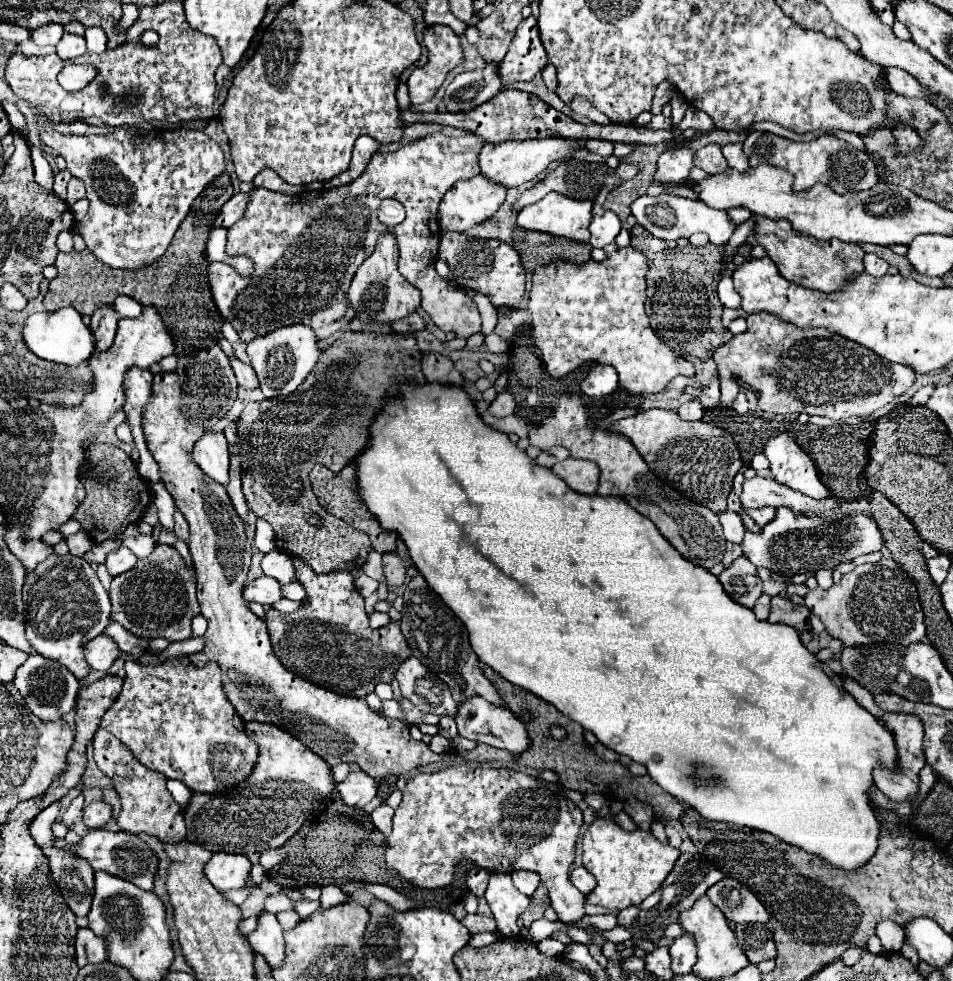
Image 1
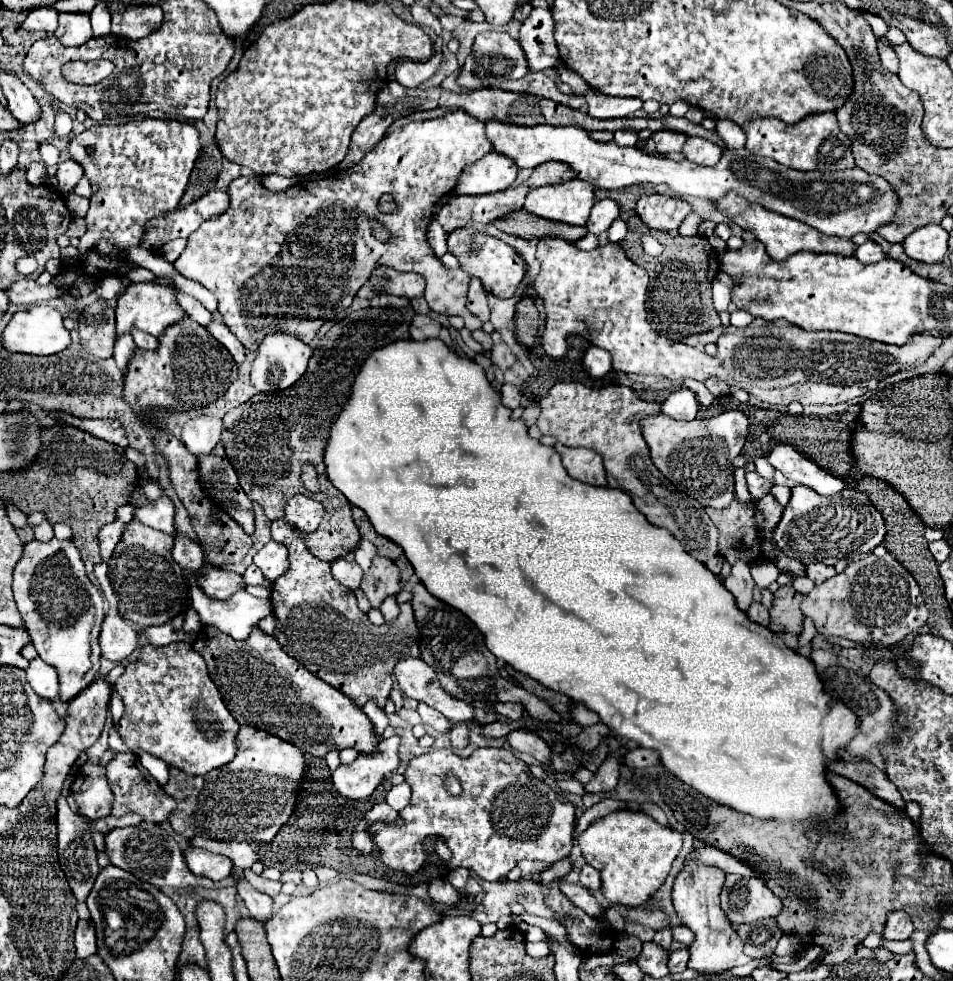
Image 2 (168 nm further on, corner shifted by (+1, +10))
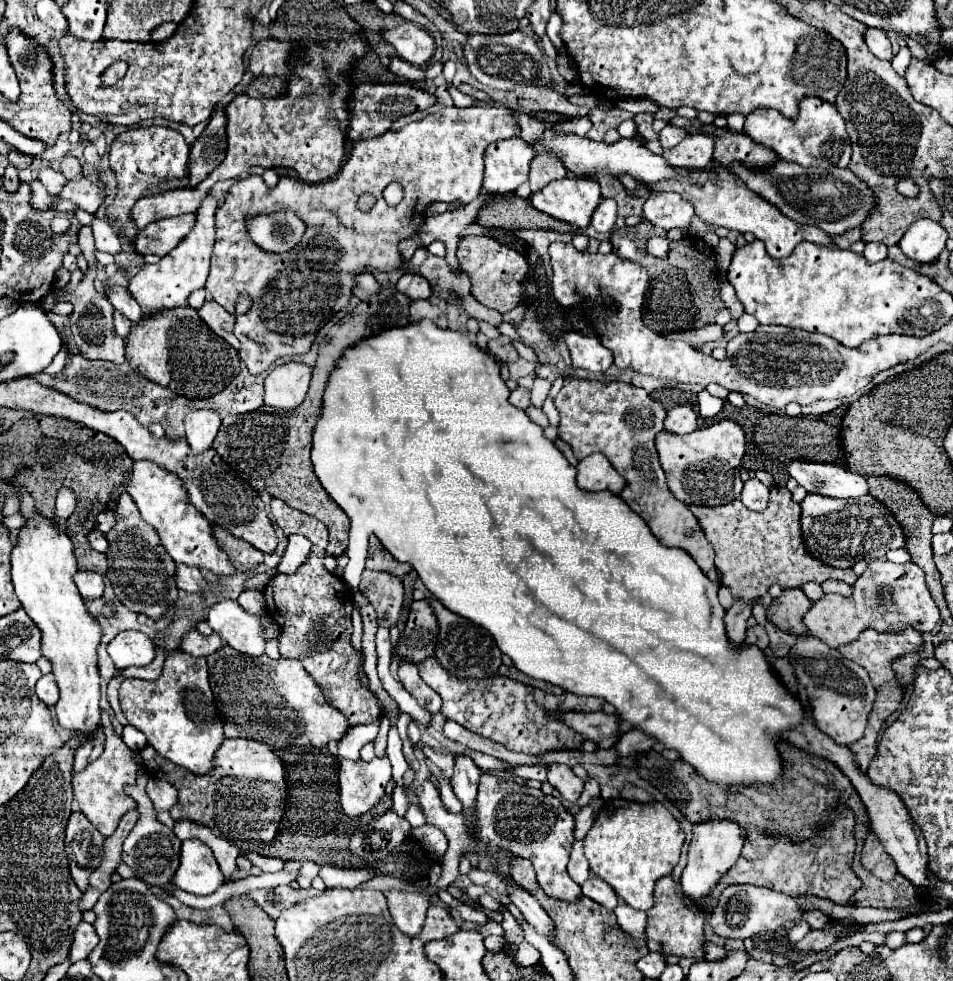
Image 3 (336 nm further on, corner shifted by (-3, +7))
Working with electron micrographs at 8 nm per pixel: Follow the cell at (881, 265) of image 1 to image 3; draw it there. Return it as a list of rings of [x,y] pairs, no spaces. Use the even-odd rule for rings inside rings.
[[[870,242],[870,244],[866,244],[864,258],[868,262],[880,262],[880,260],[884,260],[886,258],[886,244],[882,244],[882,242]]]

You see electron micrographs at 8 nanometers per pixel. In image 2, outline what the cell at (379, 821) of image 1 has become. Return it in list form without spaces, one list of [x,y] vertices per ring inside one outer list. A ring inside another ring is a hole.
[[[382,801],[382,803],[376,803],[368,813],[366,813],[366,821],[370,821],[370,823],[394,823],[394,819],[398,817],[398,813],[386,803],[386,801]]]

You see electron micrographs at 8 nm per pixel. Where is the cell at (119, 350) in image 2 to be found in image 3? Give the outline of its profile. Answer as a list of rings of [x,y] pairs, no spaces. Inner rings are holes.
[[[120,310],[114,312],[114,324],[116,324],[116,334],[120,334],[122,338],[126,338],[126,336],[128,336],[128,330],[130,330],[130,326],[132,326],[132,322],[130,322]]]

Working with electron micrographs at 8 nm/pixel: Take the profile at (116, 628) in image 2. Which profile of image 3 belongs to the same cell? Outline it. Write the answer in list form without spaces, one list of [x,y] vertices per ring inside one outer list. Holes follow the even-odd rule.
[[[122,632],[108,644],[108,654],[114,660],[116,668],[128,666],[146,666],[154,660],[154,644],[142,632]]]

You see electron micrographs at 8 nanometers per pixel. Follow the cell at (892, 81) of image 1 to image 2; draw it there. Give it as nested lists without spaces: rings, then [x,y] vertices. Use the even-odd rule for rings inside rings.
[[[878,45],[878,53],[880,53],[882,67],[886,67],[886,71],[890,71],[890,73],[898,73],[898,57],[896,57],[894,49],[890,49],[886,45]]]

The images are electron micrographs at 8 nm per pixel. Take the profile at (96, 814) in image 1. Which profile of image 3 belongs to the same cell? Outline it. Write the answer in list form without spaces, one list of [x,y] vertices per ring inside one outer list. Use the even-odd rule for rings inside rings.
[[[106,710],[100,712],[100,726],[102,726],[102,730],[106,734],[104,752],[96,762],[86,764],[86,768],[80,770],[80,772],[74,772],[72,790],[74,790],[74,798],[80,804],[80,812],[96,826],[98,832],[102,832],[104,838],[108,838],[108,836],[114,834],[114,830],[116,830],[118,822],[122,820],[122,816],[126,812],[134,810],[134,806],[136,806],[136,802],[124,792],[124,786],[136,782],[138,764],[134,762],[132,750],[122,742],[120,736],[114,734],[112,720],[110,720]]]

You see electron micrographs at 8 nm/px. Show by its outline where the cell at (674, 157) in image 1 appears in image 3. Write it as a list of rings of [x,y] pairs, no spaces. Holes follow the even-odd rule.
[[[666,124],[666,128],[660,132],[660,144],[662,144],[662,148],[674,148],[684,136],[686,136],[686,130]]]

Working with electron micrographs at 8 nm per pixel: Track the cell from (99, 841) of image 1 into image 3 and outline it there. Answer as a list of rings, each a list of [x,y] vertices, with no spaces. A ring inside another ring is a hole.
[[[150,798],[144,800],[144,810],[140,810],[138,822],[130,830],[128,838],[124,840],[122,860],[144,882],[148,882],[152,886],[162,886],[162,884],[170,882],[174,872],[178,870],[178,864],[180,864],[180,840],[176,838],[176,834],[170,828],[166,828],[162,822],[156,820],[156,812],[154,812],[154,806],[152,806]]]

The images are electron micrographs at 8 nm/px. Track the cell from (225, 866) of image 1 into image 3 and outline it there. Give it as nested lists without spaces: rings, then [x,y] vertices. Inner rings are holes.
[[[196,838],[184,840],[180,850],[180,866],[172,878],[172,884],[190,894],[206,896],[216,892],[222,882],[224,876],[212,850]]]

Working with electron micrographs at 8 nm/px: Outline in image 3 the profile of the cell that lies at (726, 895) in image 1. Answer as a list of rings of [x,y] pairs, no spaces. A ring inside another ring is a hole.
[[[736,884],[736,886],[724,888],[716,910],[710,914],[710,928],[714,934],[722,938],[744,940],[760,932],[774,932],[784,922],[800,920],[800,918],[802,918],[802,912],[798,910],[794,898],[774,892],[774,890],[750,886],[750,884]]]

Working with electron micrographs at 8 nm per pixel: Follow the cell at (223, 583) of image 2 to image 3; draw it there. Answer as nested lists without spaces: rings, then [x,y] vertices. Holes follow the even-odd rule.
[[[186,564],[176,566],[176,586],[186,592],[200,592],[200,588],[208,588],[206,580],[200,576],[200,570]]]

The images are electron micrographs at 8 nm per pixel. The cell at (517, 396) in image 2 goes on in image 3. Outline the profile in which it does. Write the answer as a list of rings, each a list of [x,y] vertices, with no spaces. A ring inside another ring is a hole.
[[[518,386],[518,388],[512,392],[512,396],[510,396],[510,402],[512,402],[516,408],[520,408],[520,410],[526,410],[526,408],[530,406],[530,392],[528,392],[526,388]]]

